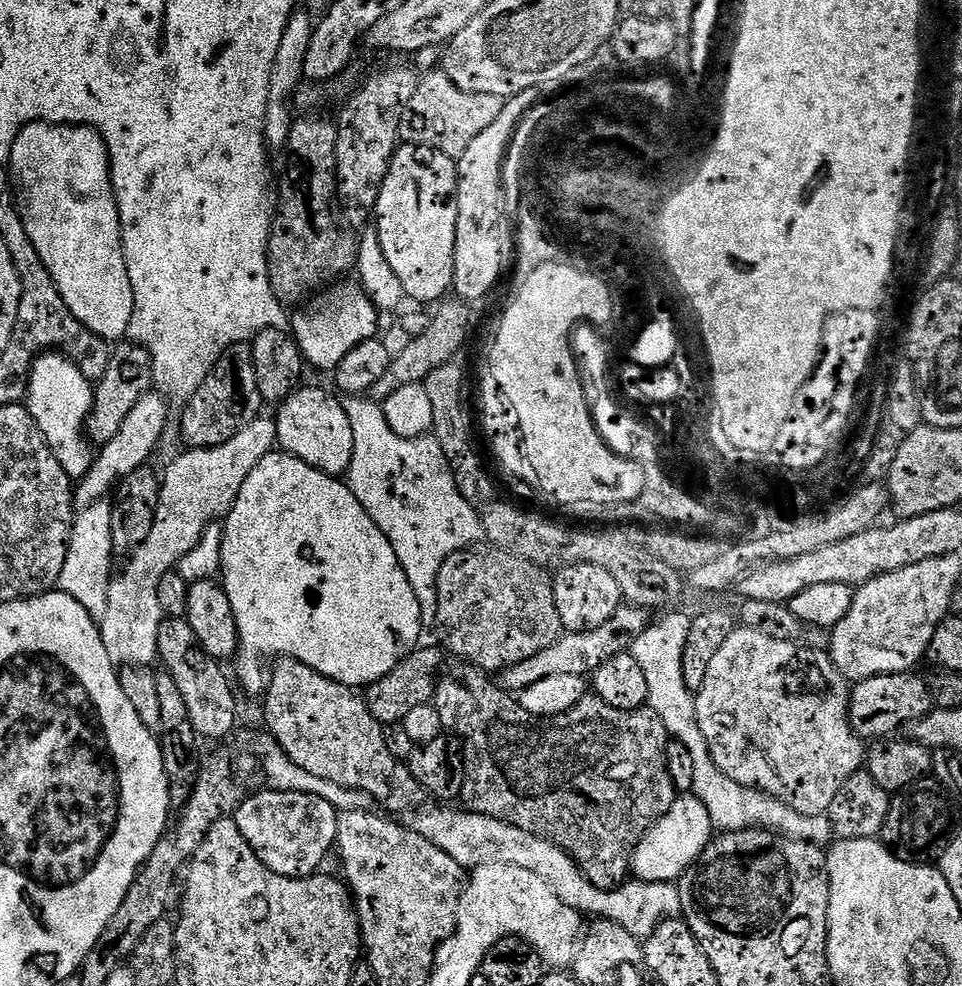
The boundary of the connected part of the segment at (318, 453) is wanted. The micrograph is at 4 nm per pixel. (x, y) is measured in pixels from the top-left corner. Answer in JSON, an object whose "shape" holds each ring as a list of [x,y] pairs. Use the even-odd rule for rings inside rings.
{"shape":[[[297,387],[296,391],[290,393],[275,409],[279,447],[288,455],[305,460],[319,472],[337,478],[343,477],[354,454],[354,430],[350,426],[349,409],[343,408],[324,388],[304,387]]]}

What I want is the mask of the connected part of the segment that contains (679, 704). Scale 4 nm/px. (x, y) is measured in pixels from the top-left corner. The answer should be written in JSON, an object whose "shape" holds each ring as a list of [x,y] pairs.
{"shape":[[[696,699],[676,700],[676,704],[654,704],[649,711],[655,713],[663,722],[664,729],[669,737],[676,739],[686,748],[693,757],[694,782],[693,795],[699,797],[708,810],[713,827],[719,831],[737,832],[738,829],[765,827],[772,831],[783,832],[796,839],[810,841],[820,847],[829,847],[836,838],[833,824],[825,813],[819,815],[804,815],[794,810],[787,801],[777,796],[772,796],[760,789],[748,788],[726,774],[722,774],[710,754],[709,744],[702,735],[698,726]]]}

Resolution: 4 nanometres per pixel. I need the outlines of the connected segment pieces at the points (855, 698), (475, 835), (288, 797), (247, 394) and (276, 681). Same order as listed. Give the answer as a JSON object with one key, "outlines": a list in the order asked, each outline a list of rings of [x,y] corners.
{"outlines":[[[[915,671],[891,672],[874,678],[859,681],[850,692],[850,719],[852,730],[865,742],[877,738],[888,738],[895,728],[903,729],[910,721],[923,713],[926,706],[933,703],[933,695],[929,691],[925,677],[916,676]]],[[[456,806],[436,807],[440,808],[421,807],[421,812],[416,816],[415,827],[421,836],[425,836],[434,846],[450,854],[450,858],[454,858],[454,862],[458,862],[461,869],[471,870],[472,860],[480,860],[480,856],[488,856],[488,852],[492,852],[497,864],[514,865],[516,868],[538,874],[555,889],[564,904],[582,914],[590,912],[593,916],[618,922],[639,940],[648,937],[664,920],[682,914],[681,894],[675,883],[646,882],[632,878],[613,889],[600,888],[588,879],[567,851],[552,841],[537,836],[535,832],[524,831],[504,819],[496,819],[481,812],[452,808]]],[[[267,791],[256,792],[253,796],[252,793],[245,795],[241,800],[234,813],[234,823],[240,831],[240,837],[250,846],[250,850],[254,850],[260,863],[274,874],[297,878],[313,875],[319,869],[316,867],[327,858],[328,851],[336,848],[336,831],[340,821],[338,809],[317,794]]],[[[235,344],[220,355],[220,361],[212,367],[202,386],[198,386],[196,393],[183,405],[180,432],[188,443],[185,445],[189,449],[213,448],[230,442],[249,417],[261,411],[260,407],[262,401],[252,365],[252,349],[248,344]]],[[[280,658],[271,665],[262,699],[264,699],[264,720],[269,728],[267,731],[284,748],[285,754],[310,774],[329,779],[340,787],[356,789],[365,797],[373,796],[389,808],[387,809],[389,813],[400,812],[411,804],[421,803],[420,784],[412,777],[412,771],[409,770],[407,763],[396,760],[394,754],[386,750],[385,725],[376,720],[368,709],[365,697],[359,691],[318,674],[318,670],[306,666],[300,660]]]]}

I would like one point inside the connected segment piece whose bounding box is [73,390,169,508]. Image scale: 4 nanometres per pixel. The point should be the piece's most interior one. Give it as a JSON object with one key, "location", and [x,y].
{"location":[133,444]}

